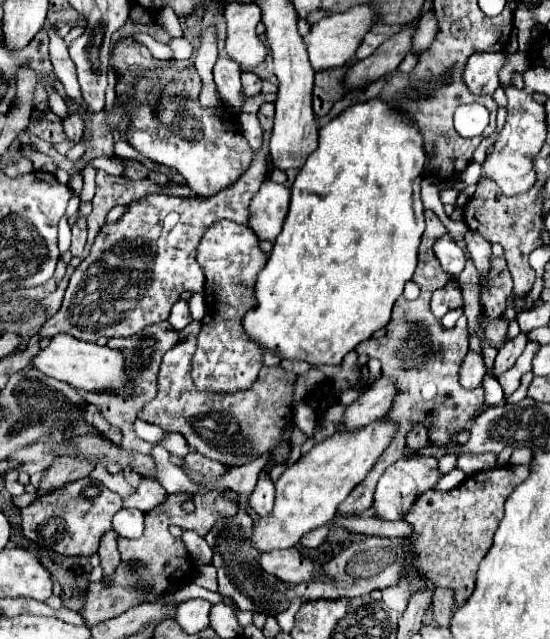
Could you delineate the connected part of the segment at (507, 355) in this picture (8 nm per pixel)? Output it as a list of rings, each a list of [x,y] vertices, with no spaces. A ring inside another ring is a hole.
[[[520,333],[520,335],[518,335],[518,337],[514,337],[514,339],[510,339],[510,341],[500,349],[500,353],[496,355],[496,363],[494,363],[494,365],[496,365],[496,369],[492,370],[492,374],[498,377],[511,367],[514,367],[516,359],[522,355],[527,342],[528,339],[526,339],[526,335],[524,335],[524,333]]]

